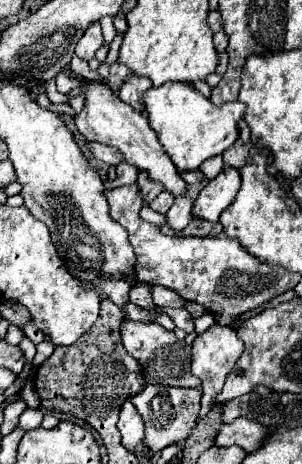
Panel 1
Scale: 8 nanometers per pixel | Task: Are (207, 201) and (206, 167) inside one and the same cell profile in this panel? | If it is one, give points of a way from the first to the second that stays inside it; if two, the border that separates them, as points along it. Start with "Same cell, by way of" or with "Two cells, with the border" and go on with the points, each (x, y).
Two cells, with the border (209, 181), (214, 180), (226, 166)

